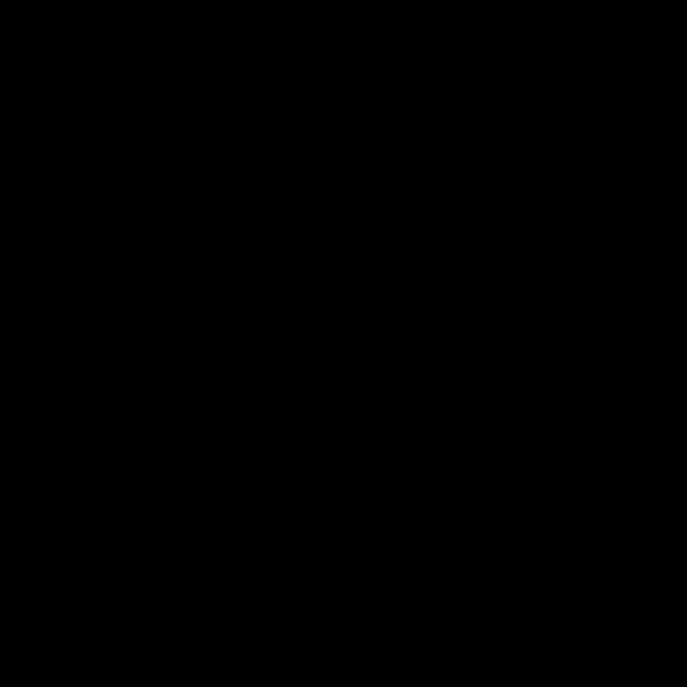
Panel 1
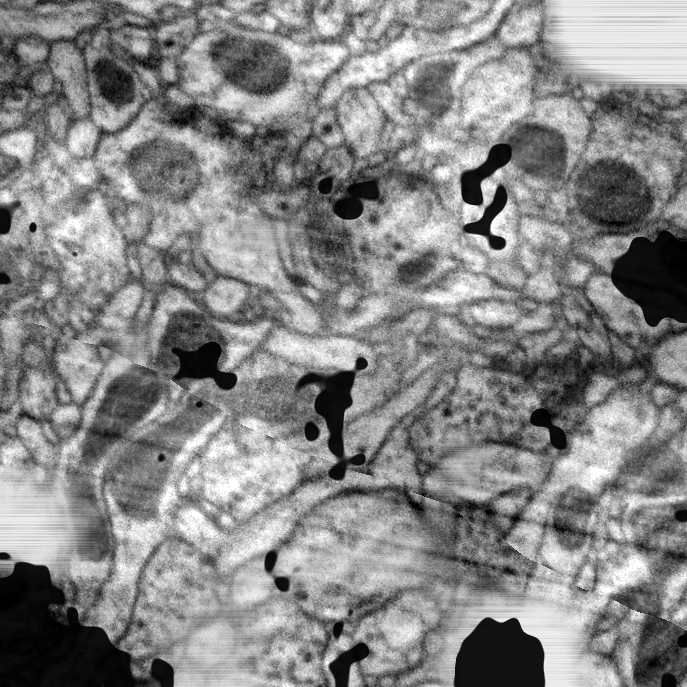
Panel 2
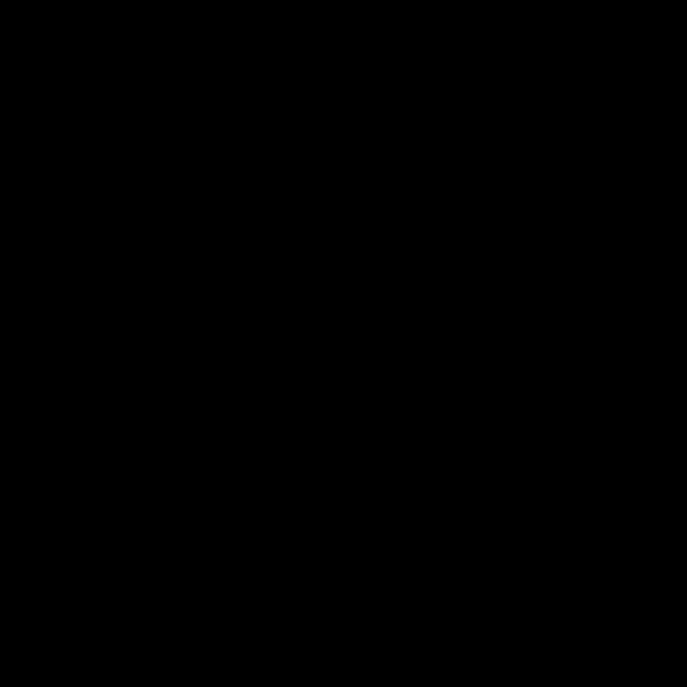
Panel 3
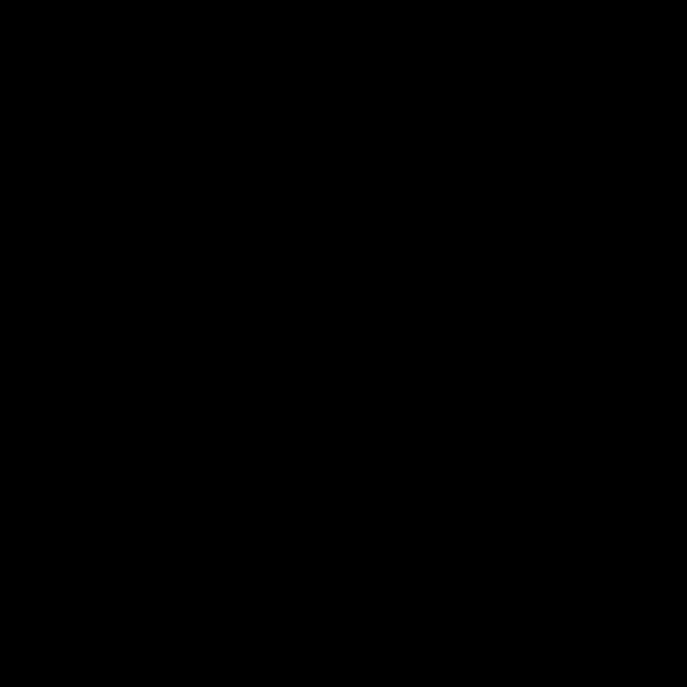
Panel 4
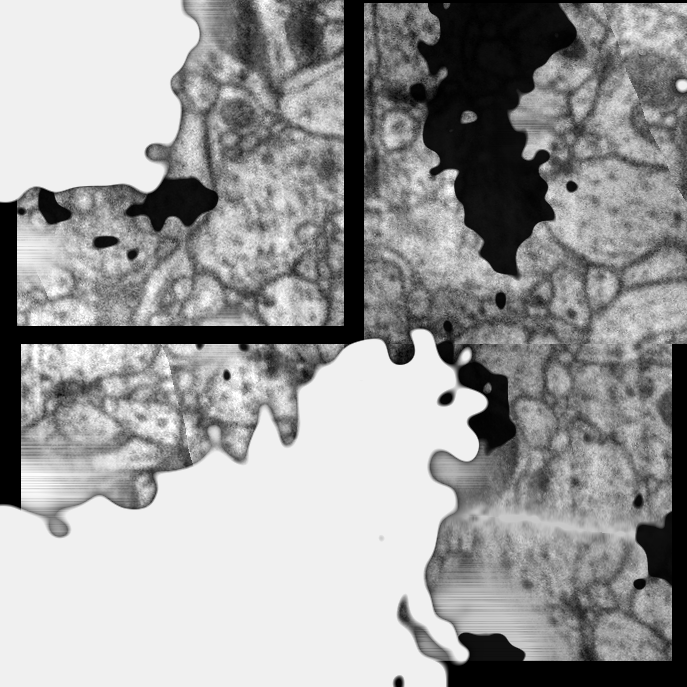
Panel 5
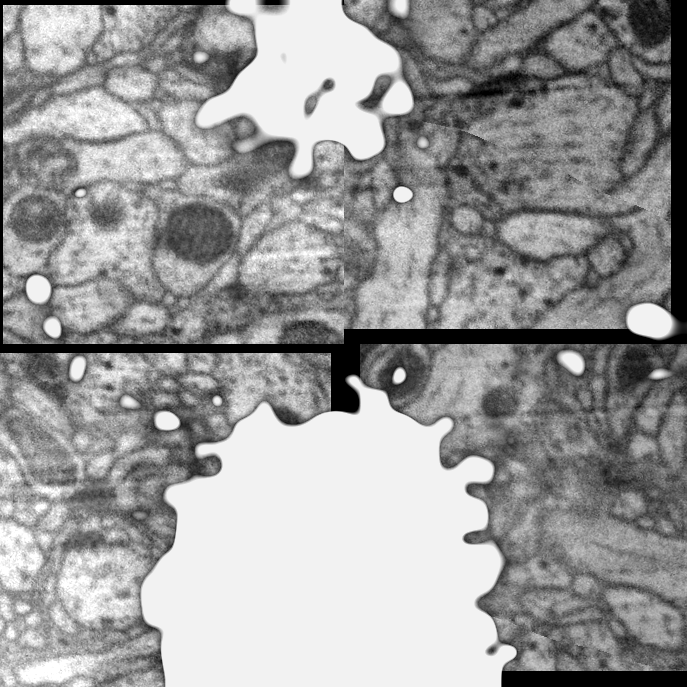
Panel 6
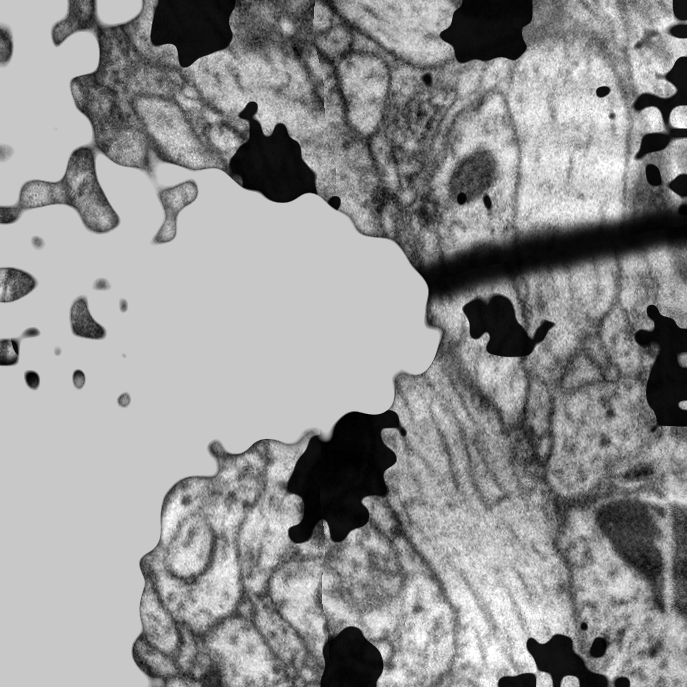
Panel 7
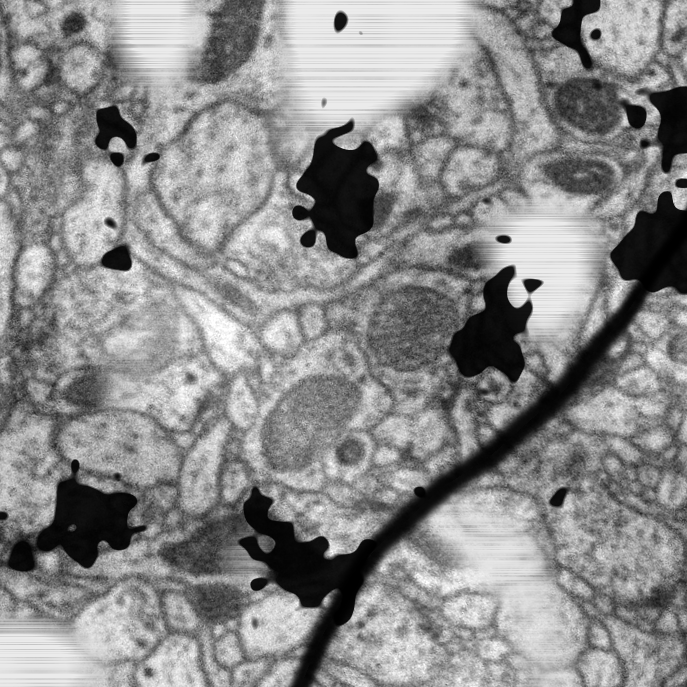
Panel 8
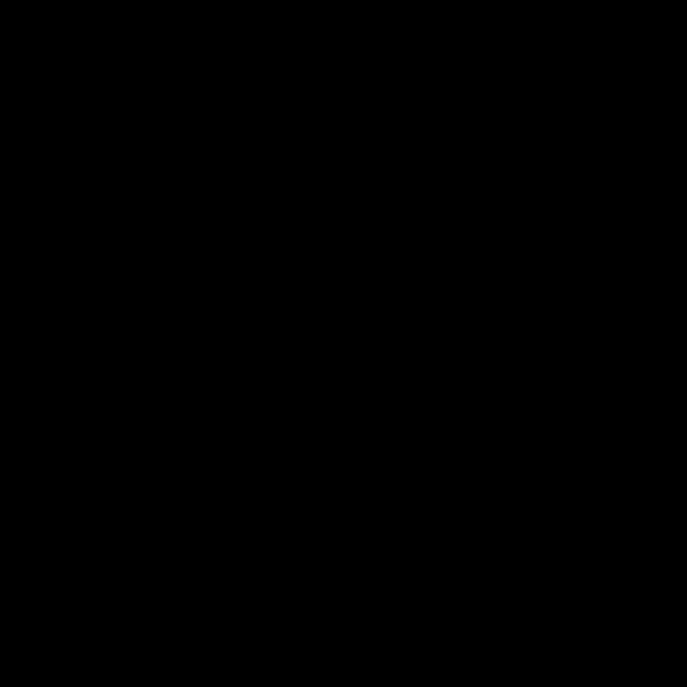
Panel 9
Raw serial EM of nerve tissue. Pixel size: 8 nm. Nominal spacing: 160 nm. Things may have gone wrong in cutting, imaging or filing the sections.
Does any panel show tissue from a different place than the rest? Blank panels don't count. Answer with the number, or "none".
7

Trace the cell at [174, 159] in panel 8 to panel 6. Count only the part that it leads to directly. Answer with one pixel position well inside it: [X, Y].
[560, 139]

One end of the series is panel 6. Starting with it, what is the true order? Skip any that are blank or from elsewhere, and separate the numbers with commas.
6, 2, 5, 8

